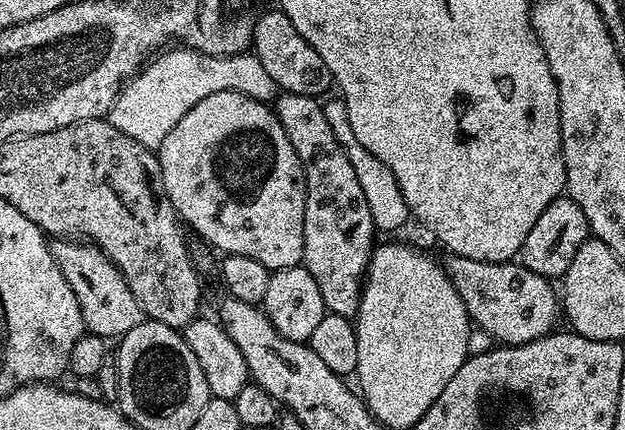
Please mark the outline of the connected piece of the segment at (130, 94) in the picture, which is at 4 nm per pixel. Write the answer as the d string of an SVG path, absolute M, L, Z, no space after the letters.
M173 46L154 55L136 76L124 81L107 119L123 130L127 138L135 138L135 142L145 148L156 150L160 148L163 138L175 130L179 118L191 110L191 106L203 102L203 98L210 94L220 92L238 92L269 102L278 95L279 89L275 82L271 82L271 74L263 70L263 62L259 62L257 56L212 56L193 48Z

